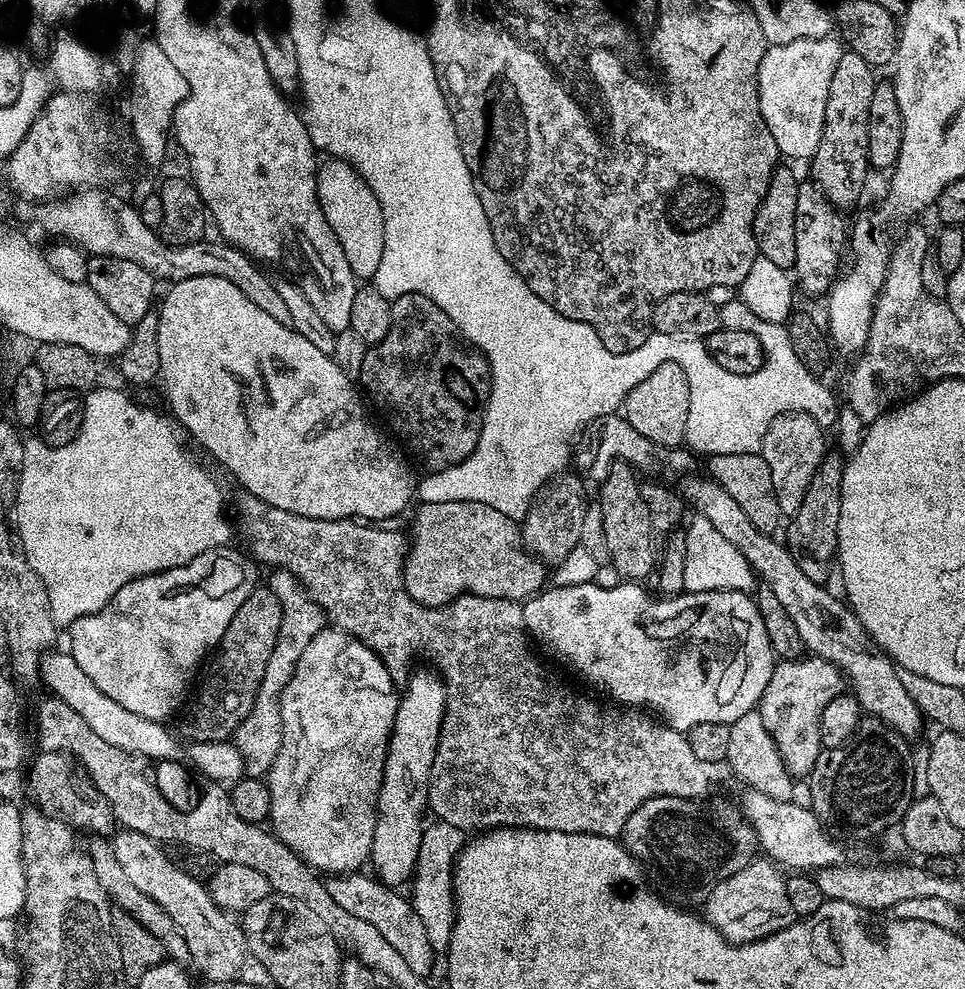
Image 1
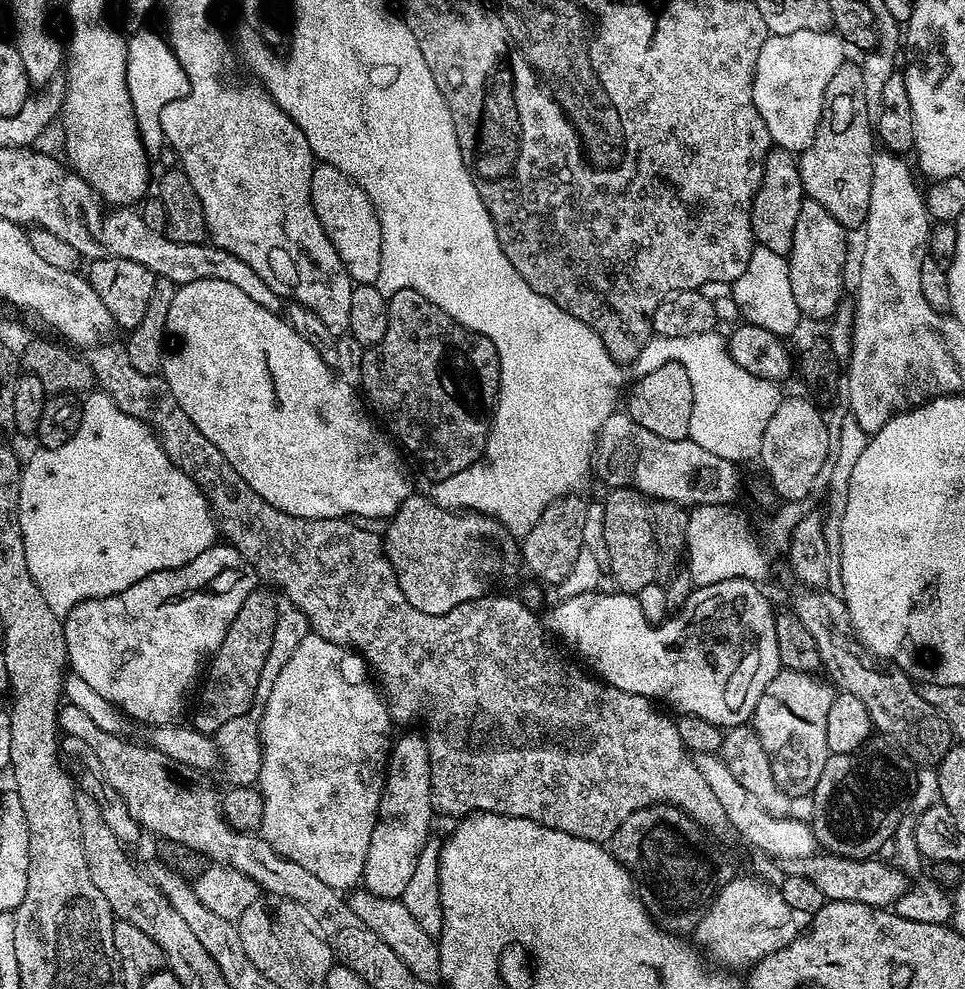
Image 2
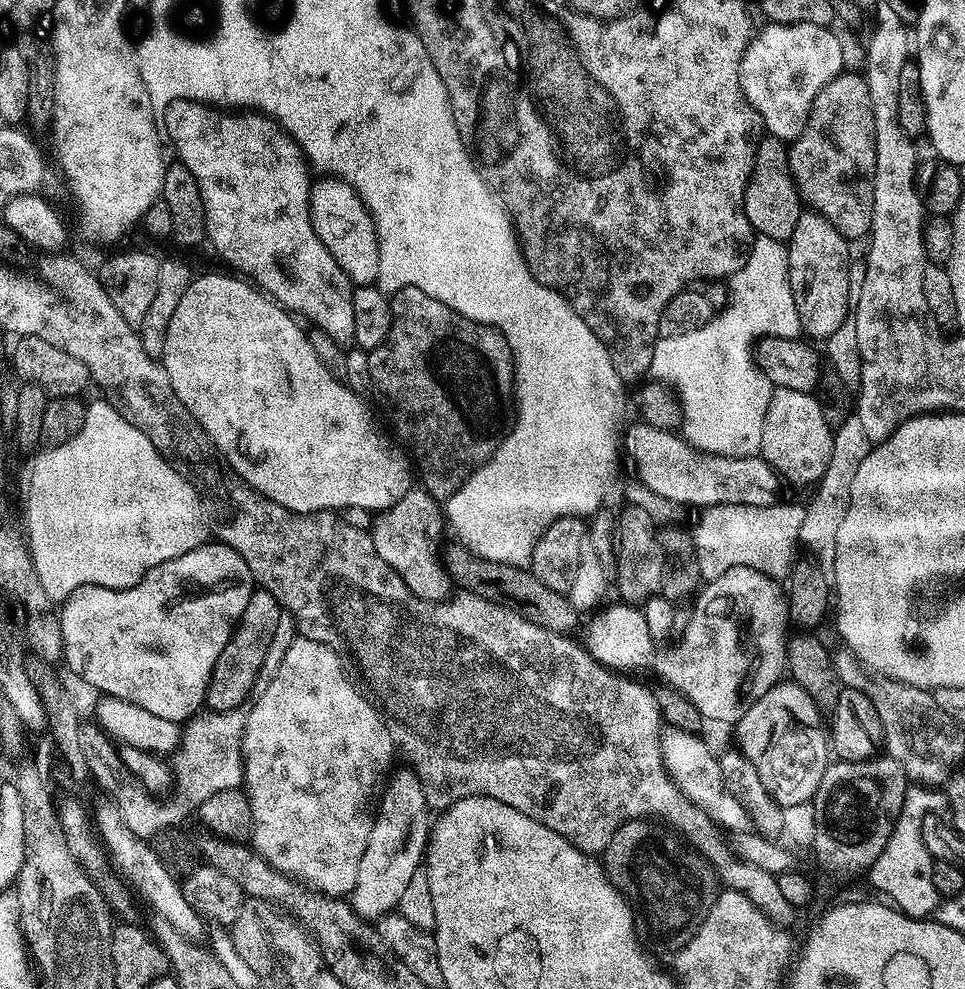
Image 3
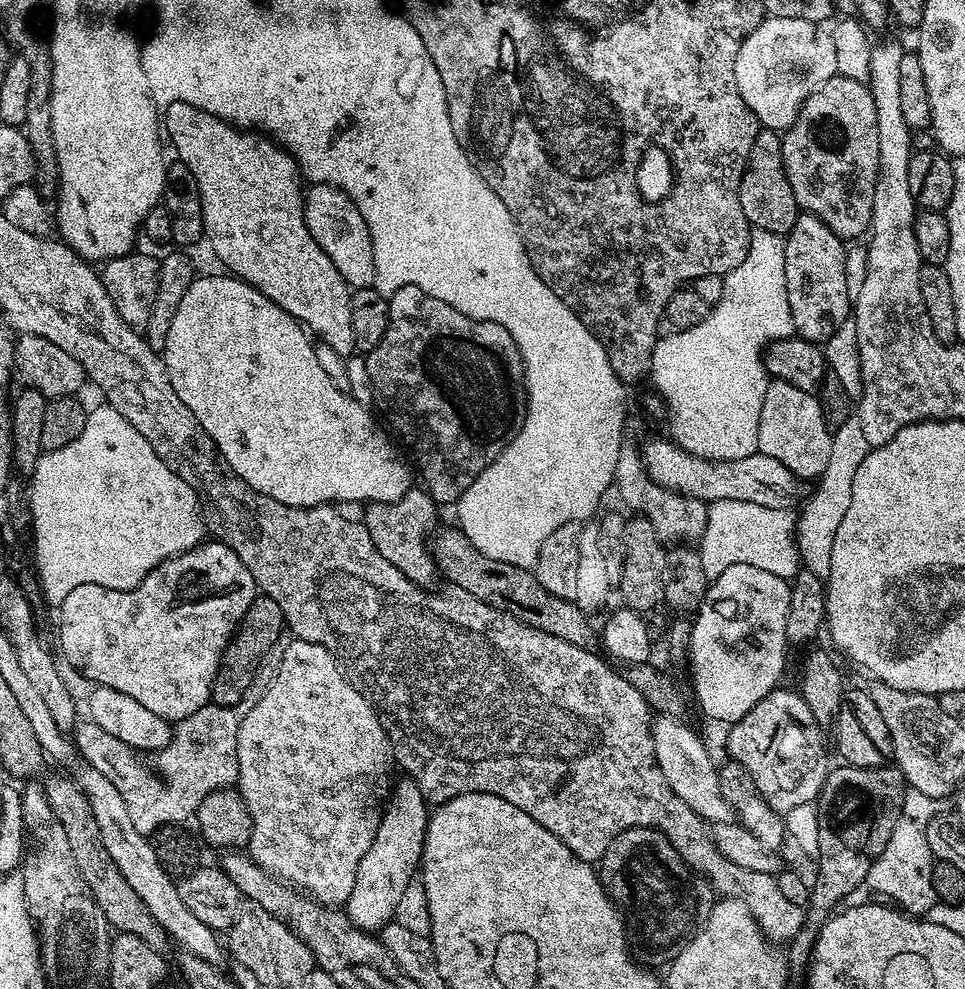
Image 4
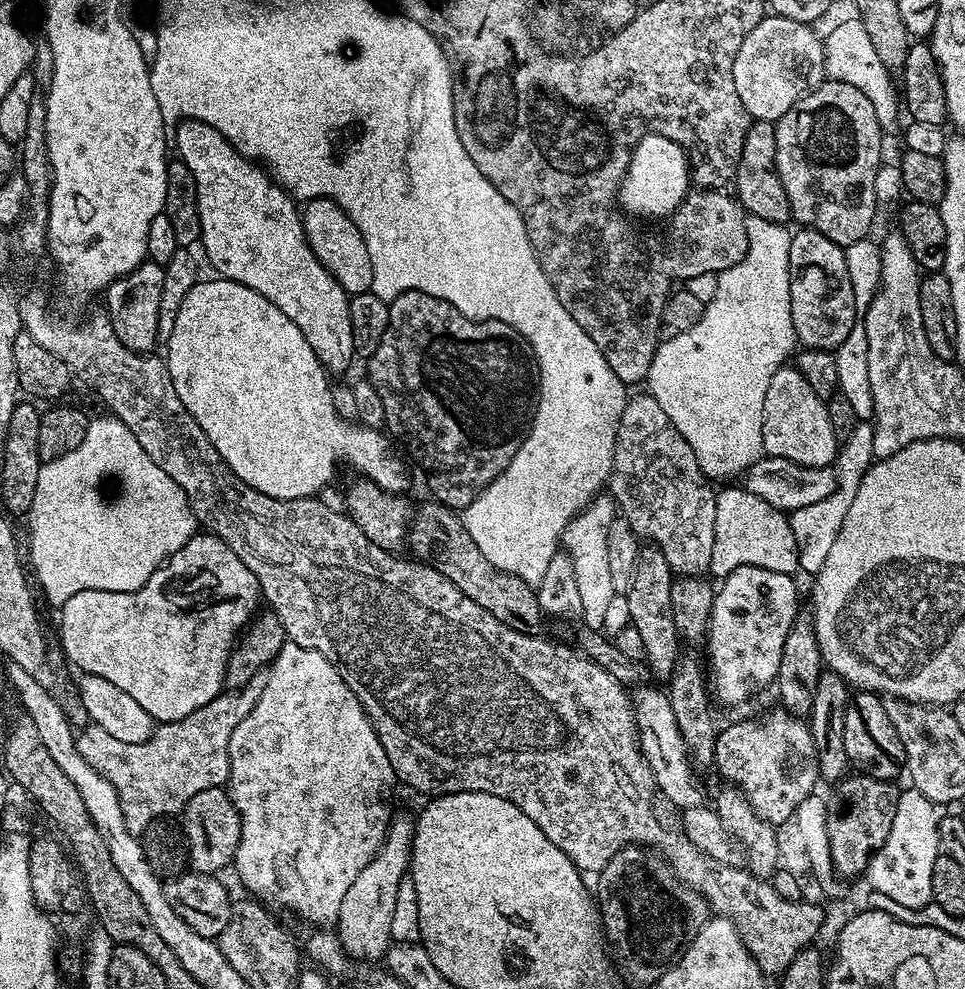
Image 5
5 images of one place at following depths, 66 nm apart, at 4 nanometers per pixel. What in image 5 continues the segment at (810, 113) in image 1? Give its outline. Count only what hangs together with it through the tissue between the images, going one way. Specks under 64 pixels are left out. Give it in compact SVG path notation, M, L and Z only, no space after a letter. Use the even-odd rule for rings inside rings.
M768 14L746 34L734 58L734 87L753 120L780 120L794 102L824 83L824 41L816 37L816 30L802 22Z

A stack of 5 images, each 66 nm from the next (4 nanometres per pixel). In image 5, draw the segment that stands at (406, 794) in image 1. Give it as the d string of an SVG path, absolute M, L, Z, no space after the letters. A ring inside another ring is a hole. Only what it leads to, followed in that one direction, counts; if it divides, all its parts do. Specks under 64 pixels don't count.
M393 815L388 824L388 833L374 858L354 878L350 890L342 898L342 910L334 925L342 946L356 962L380 962L387 957L388 949L393 943L390 922L394 915L394 905L398 899L398 886L406 878L412 862L413 817Z

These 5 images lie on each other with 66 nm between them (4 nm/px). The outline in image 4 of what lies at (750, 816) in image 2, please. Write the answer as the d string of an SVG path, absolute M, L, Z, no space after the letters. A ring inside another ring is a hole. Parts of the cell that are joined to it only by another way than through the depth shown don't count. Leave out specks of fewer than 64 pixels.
M661 714L653 719L651 726L656 761L670 790L674 790L674 794L678 794L678 798L682 798L682 802L686 802L686 806L690 806L690 810L694 810L709 825L733 823L730 806L722 798L722 790L718 786L717 761L712 761L707 746L699 736L691 732L681 719Z

